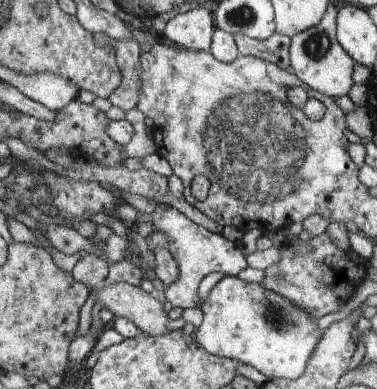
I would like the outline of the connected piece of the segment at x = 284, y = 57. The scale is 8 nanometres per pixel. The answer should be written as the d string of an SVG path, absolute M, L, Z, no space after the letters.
M275 32L265 40L257 40L250 36L234 34L238 51L241 55L253 55L272 63L283 70L290 70L290 38Z

